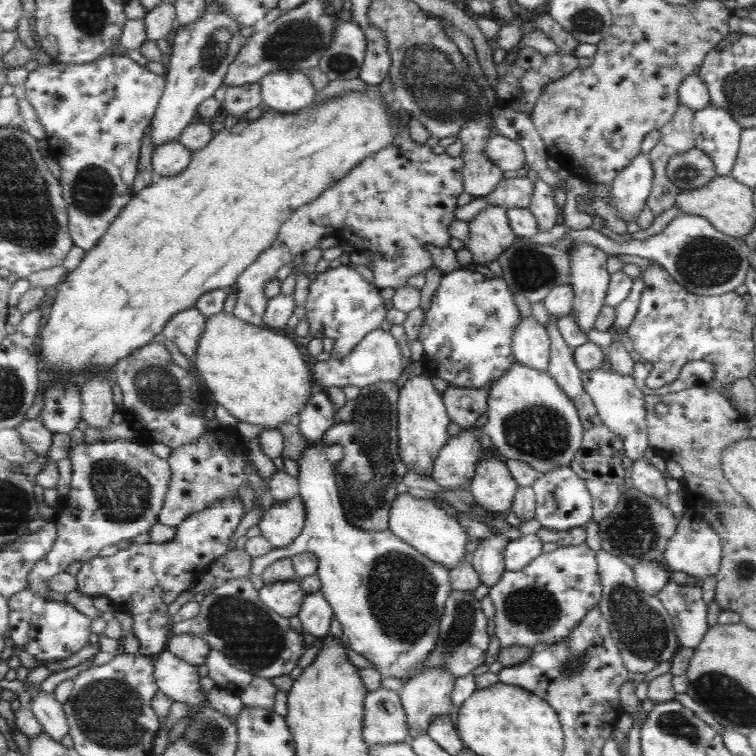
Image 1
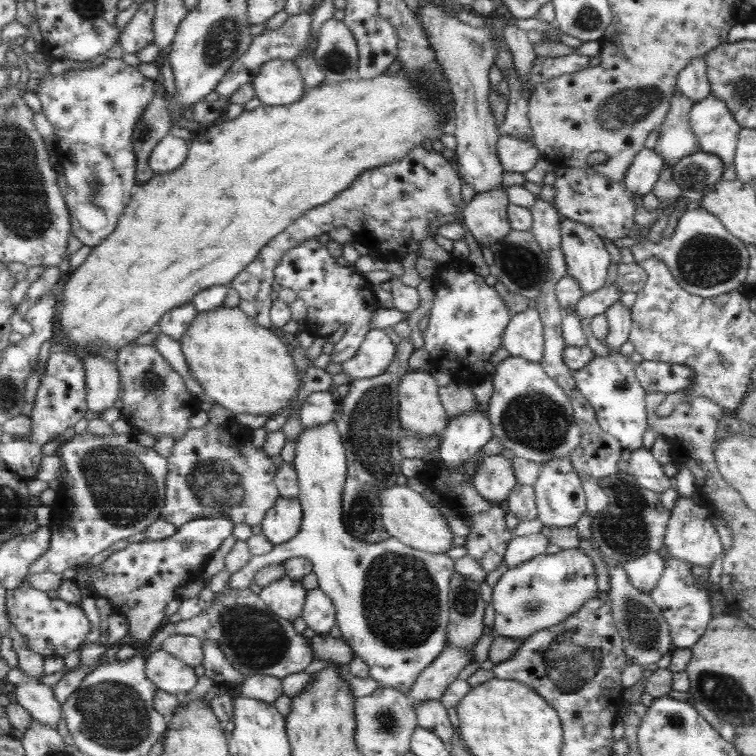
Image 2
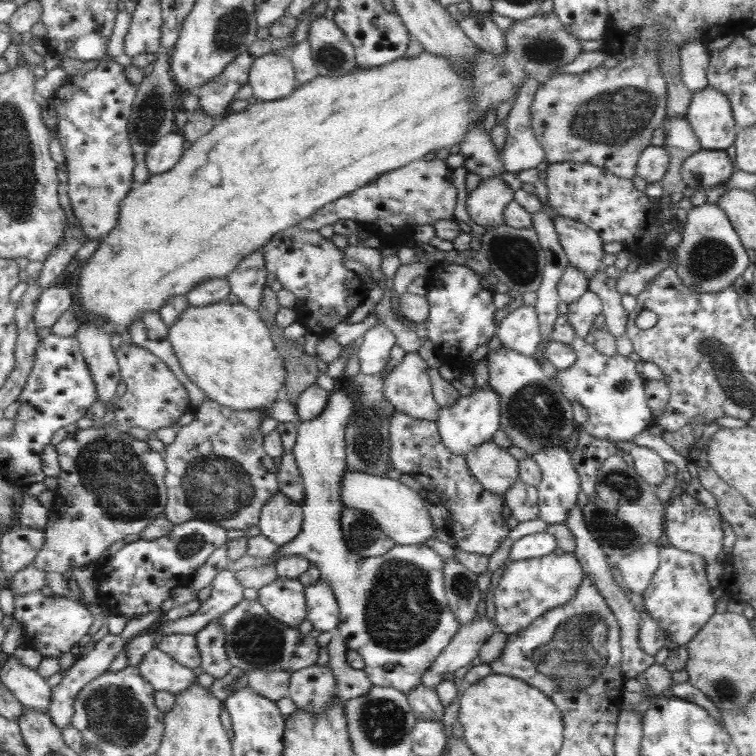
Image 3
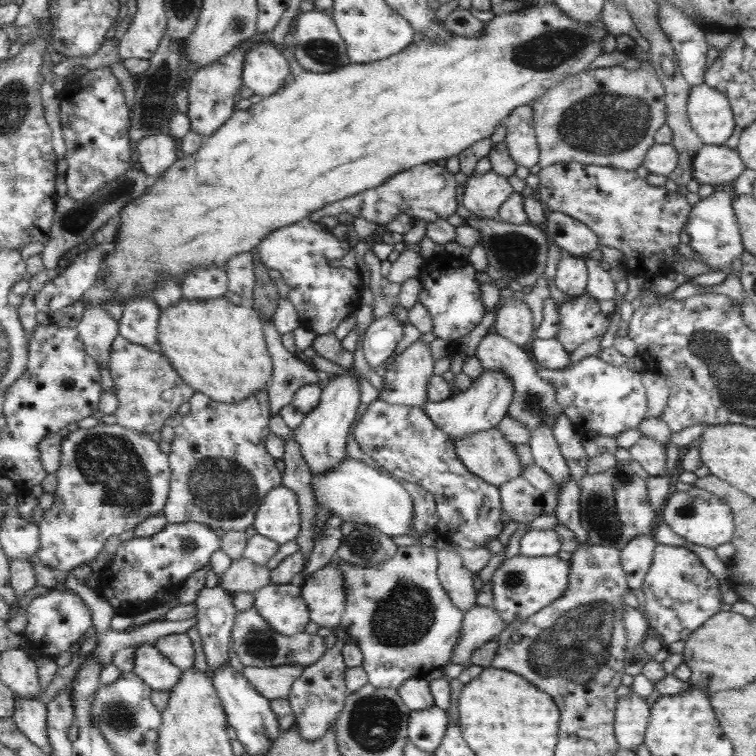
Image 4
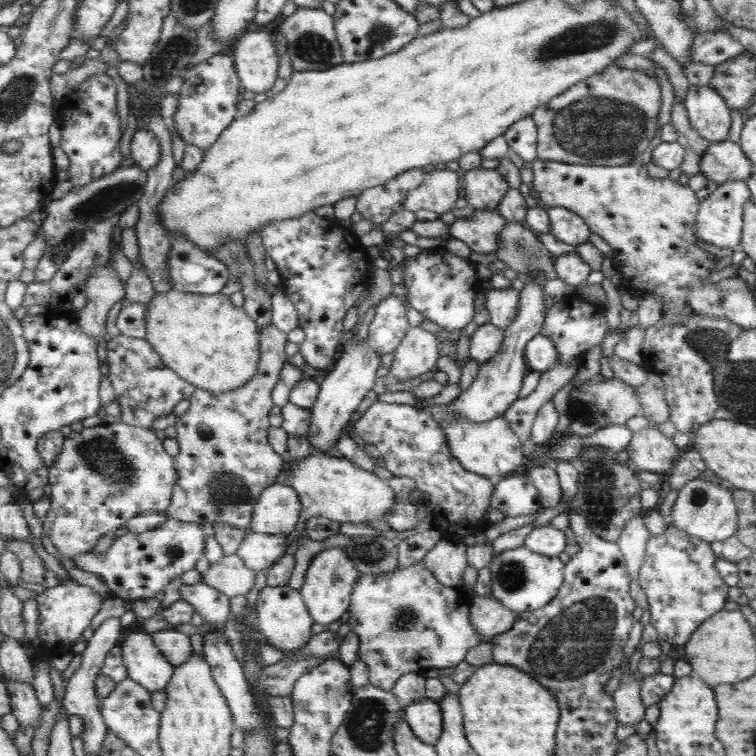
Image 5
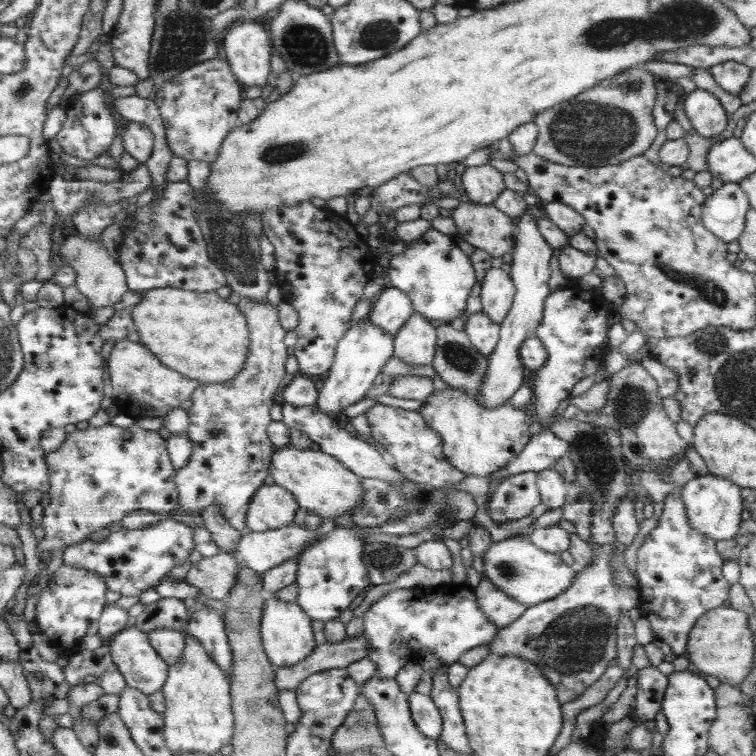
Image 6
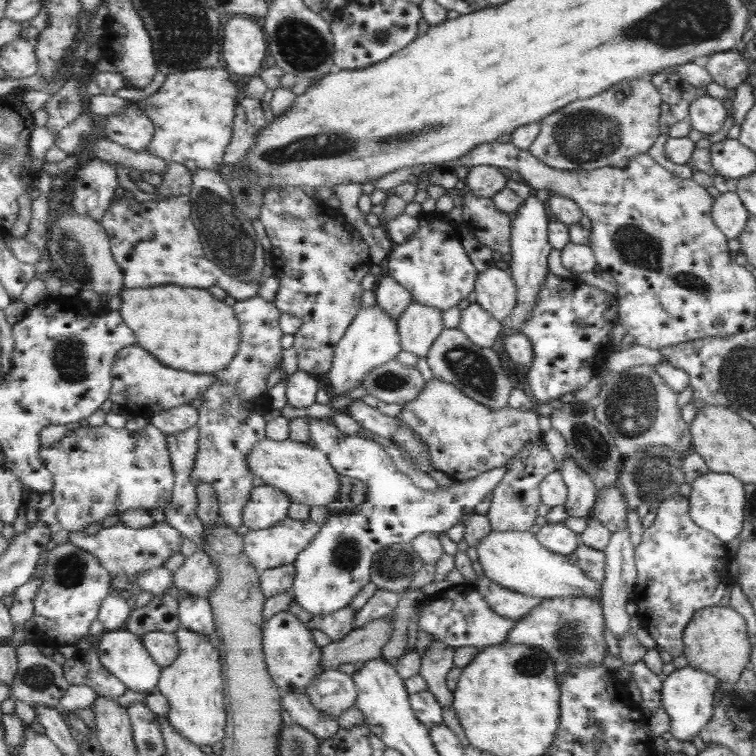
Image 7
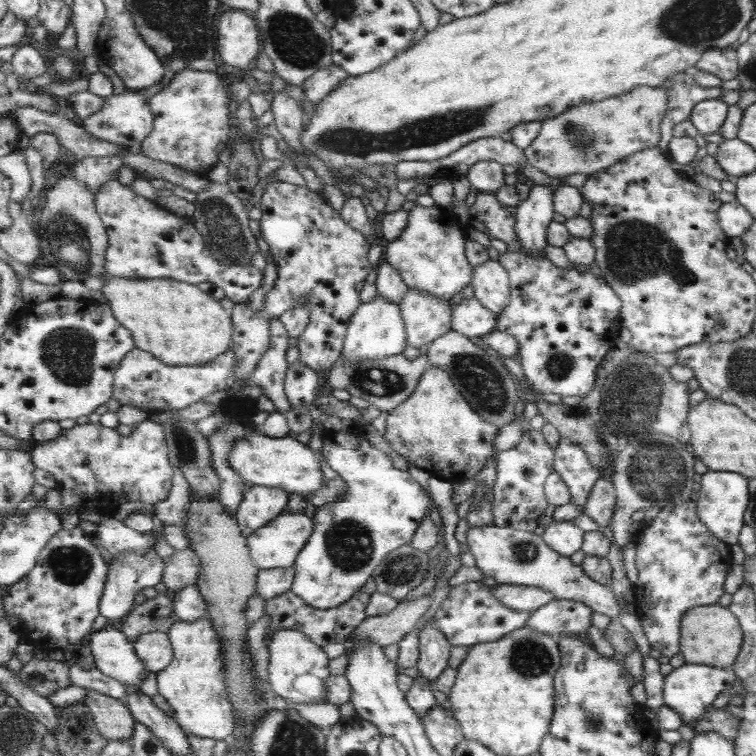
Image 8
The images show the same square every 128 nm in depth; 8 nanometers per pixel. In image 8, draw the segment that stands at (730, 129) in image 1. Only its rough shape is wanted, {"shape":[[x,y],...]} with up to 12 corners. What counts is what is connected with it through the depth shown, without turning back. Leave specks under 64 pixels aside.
{"shape":[[700,100],[688,119],[696,132],[720,130],[727,114],[721,100]]}

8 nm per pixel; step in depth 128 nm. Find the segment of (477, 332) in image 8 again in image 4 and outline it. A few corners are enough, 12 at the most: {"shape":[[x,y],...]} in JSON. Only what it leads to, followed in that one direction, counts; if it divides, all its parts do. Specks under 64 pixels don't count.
{"shape":[[487,332],[473,355],[514,382],[507,411],[529,433],[562,407],[525,349]]}

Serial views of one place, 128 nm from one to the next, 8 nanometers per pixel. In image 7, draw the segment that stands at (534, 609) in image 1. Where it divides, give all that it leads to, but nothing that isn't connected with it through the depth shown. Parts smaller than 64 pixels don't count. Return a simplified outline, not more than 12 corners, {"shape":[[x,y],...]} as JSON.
{"shape":[[491,530],[485,577],[539,599],[599,595],[567,556],[528,530]]}

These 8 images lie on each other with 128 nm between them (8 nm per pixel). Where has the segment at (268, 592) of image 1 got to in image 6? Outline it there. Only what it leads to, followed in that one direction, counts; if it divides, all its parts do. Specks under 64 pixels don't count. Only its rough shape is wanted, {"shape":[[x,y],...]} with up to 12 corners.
{"shape":[[266,594],[264,650],[277,668],[314,651],[313,619]]}

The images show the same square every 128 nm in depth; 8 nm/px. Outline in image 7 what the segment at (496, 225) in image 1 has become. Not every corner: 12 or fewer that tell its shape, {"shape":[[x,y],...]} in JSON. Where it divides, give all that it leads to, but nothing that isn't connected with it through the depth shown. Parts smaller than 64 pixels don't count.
{"shape":[[468,168],[464,184],[476,198],[491,199],[505,184],[497,168]]}

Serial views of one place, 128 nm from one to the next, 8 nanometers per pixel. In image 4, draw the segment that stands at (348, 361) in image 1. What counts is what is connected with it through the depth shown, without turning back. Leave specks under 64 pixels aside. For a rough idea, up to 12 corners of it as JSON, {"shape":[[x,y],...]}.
{"shape":[[395,312],[375,318],[366,329],[362,352],[377,370],[390,363],[403,338]]}

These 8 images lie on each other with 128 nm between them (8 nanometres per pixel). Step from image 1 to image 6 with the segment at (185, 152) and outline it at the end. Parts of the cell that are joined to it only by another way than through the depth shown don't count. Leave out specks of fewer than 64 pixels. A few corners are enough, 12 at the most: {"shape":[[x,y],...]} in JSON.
{"shape":[[129,121],[125,152],[139,164],[151,159],[157,139],[143,124]]}

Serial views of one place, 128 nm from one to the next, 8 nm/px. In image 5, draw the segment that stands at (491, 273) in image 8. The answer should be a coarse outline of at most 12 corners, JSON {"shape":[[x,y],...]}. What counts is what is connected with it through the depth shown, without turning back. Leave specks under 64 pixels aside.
{"shape":[[517,286],[486,290],[488,323],[505,330],[519,311]]}

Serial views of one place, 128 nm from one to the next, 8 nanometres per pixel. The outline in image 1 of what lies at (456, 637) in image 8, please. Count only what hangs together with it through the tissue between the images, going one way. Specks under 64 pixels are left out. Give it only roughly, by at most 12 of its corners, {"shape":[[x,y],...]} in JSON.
{"shape":[[343,446],[298,463],[304,531],[254,558],[265,584],[319,557],[349,647],[407,682],[439,643],[451,571],[353,525]]}

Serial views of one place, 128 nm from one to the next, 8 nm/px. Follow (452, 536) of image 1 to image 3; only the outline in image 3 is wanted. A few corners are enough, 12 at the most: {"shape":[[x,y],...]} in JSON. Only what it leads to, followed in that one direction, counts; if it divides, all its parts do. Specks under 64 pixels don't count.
{"shape":[[348,468],[345,507],[373,515],[396,544],[435,539],[424,496]]}

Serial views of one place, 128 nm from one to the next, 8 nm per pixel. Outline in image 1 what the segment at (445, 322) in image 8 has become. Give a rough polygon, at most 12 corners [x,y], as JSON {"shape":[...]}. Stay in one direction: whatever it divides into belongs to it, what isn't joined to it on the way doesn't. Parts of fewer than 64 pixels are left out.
{"shape":[[431,376],[400,388],[399,454],[421,476],[449,442],[451,420]]}

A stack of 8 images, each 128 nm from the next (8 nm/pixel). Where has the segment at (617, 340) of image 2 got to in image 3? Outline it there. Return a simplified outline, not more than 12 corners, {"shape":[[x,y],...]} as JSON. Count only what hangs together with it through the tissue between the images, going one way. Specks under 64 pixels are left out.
{"shape":[[600,270],[587,290],[601,299],[600,313],[613,338],[624,336],[628,314],[615,280]]}

